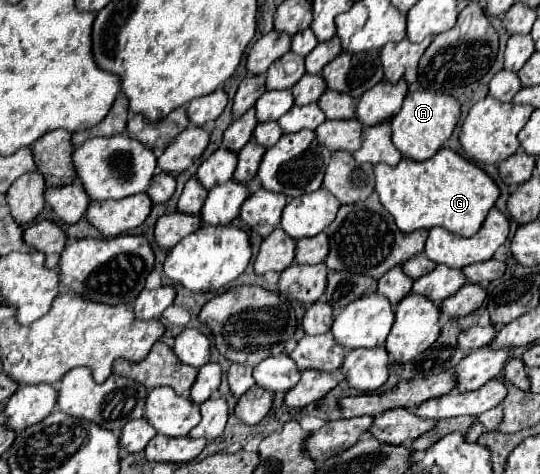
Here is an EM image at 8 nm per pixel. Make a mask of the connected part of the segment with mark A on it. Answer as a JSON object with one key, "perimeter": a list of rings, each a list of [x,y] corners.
{"perimeter":[[[429,91],[409,93],[403,101],[401,111],[391,119],[393,143],[405,157],[425,161],[433,157],[441,149],[441,145],[451,137],[455,125],[459,123],[459,117],[461,117],[461,103],[453,95],[429,93]]]}

